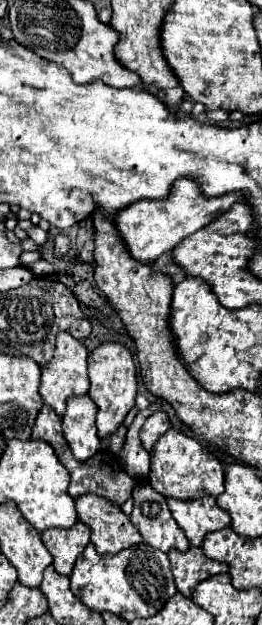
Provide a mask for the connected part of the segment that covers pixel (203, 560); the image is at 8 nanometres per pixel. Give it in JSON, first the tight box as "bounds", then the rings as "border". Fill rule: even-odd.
{"bounds":[168,546,228,598],"border":[[[190,546],[188,552],[170,550],[168,558],[170,558],[170,568],[172,568],[172,574],[176,580],[176,588],[186,598],[190,598],[194,586],[198,586],[202,580],[228,572],[226,564],[206,558],[204,552],[196,546]]]}

